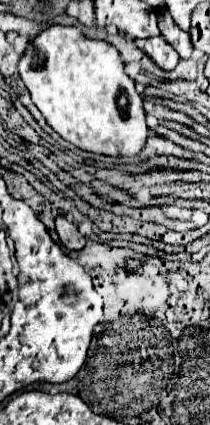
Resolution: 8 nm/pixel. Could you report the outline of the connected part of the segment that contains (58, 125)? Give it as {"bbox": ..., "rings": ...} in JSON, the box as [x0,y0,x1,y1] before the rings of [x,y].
{"bbox":[19,26,149,158],"rings":[[[51,26],[49,30],[33,38],[31,46],[19,62],[19,74],[23,84],[31,92],[33,104],[39,108],[47,124],[73,146],[93,154],[127,158],[137,156],[145,148],[149,126],[145,124],[143,100],[135,90],[135,82],[125,74],[123,60],[117,48],[113,48],[111,44],[101,40],[89,40],[73,26]]]}

